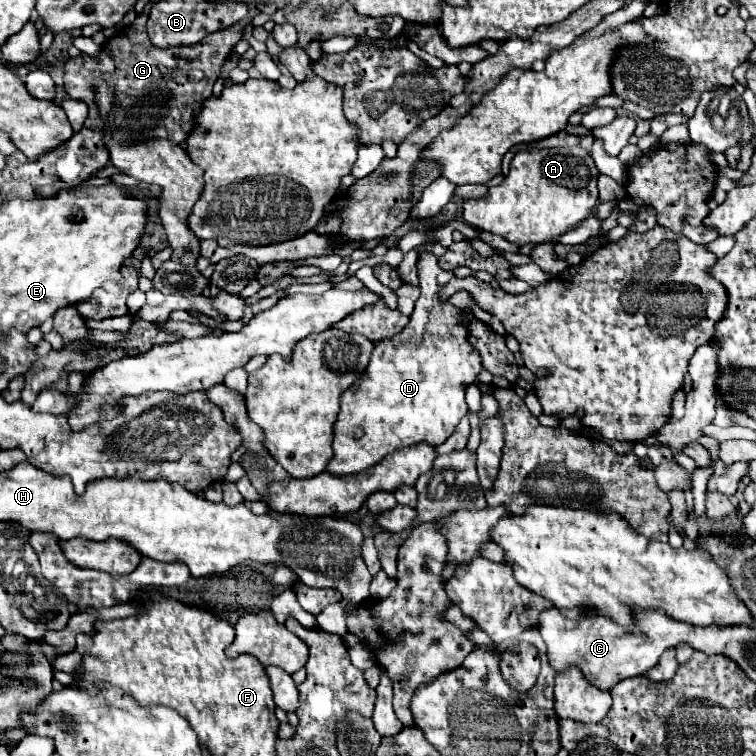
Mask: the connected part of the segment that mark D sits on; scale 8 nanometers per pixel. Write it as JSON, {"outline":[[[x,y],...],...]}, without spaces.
{"outline":[[[422,252],[418,258],[418,278],[420,278],[420,298],[412,312],[410,324],[390,340],[380,340],[374,344],[370,364],[362,376],[362,382],[354,388],[348,388],[340,396],[340,412],[334,424],[334,458],[328,462],[326,472],[334,476],[348,476],[362,472],[378,464],[384,456],[408,448],[416,442],[428,442],[440,446],[456,428],[460,418],[466,414],[464,392],[476,376],[482,372],[480,356],[468,344],[468,330],[460,324],[460,316],[470,310],[458,310],[440,300],[440,290],[453,278],[452,271],[445,271],[438,266],[438,258]]]}

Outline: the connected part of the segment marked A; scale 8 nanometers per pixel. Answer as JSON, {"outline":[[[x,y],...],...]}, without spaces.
{"outline":[[[584,148],[524,150],[512,158],[510,172],[500,186],[490,188],[484,198],[464,202],[462,218],[516,246],[552,242],[594,214],[600,200],[596,178],[598,170]]]}

